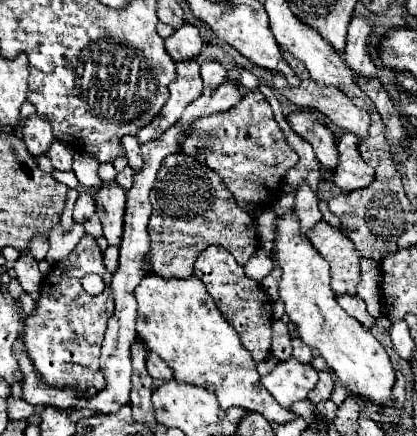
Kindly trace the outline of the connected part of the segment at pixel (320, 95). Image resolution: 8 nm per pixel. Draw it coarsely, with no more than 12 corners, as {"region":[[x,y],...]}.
{"region":[[284,56],[300,78],[274,86],[296,106],[314,108],[338,128],[368,136],[370,118],[342,90],[318,86],[302,62]]}

